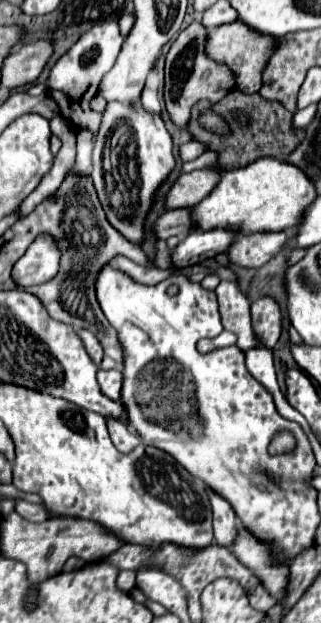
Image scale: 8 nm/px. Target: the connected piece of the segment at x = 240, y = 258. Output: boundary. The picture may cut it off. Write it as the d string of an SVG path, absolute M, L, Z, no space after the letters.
M253 232L237 236L229 248L229 258L245 268L265 266L287 242L285 232Z

